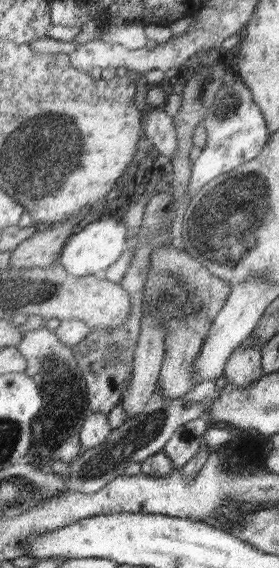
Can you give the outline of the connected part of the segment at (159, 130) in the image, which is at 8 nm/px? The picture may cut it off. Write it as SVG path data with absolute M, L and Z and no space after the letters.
M164 107L149 109L143 119L147 139L158 147L161 158L171 160L179 149L179 141L173 118L167 115Z

